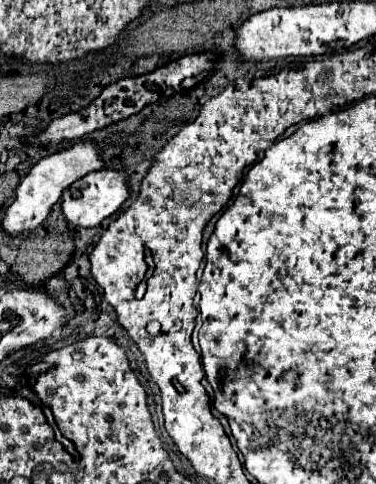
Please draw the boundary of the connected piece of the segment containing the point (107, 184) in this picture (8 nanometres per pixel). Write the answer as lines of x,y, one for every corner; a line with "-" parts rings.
99,170
89,172
85,178
73,182
69,190
63,194
63,214
69,224
93,228
99,226
105,218
113,216
121,210
125,200
129,198
129,174
125,170

